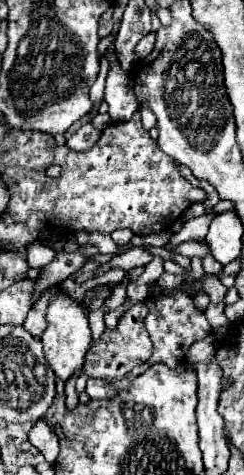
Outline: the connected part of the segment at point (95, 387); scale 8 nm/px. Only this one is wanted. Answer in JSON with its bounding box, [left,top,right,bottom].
[86,379,120,399]

